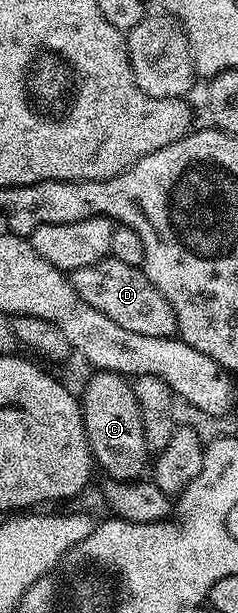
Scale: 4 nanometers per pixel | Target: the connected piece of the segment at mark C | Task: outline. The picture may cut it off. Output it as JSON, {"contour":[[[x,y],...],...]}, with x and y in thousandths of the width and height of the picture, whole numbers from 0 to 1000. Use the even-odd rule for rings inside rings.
{"contour":[[[399,604],[391,610],[361,633],[336,638],[336,656],[353,700],[399,757],[420,768],[429,762],[424,773],[450,781],[592,781],[609,770],[597,767],[622,762],[622,737],[605,719],[605,687],[588,687],[588,661],[550,620],[525,612],[492,612],[483,605]]]}

